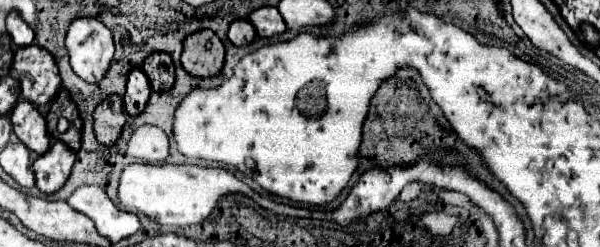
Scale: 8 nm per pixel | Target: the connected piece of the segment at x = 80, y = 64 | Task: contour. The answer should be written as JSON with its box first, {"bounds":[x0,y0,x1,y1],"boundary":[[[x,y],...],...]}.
{"bounds":[65,18,113,82],"boundary":[[[75,18],[69,24],[65,46],[67,46],[69,56],[71,56],[71,68],[83,80],[99,82],[105,76],[109,62],[113,58],[113,34],[105,24],[101,24],[97,18]]]}

